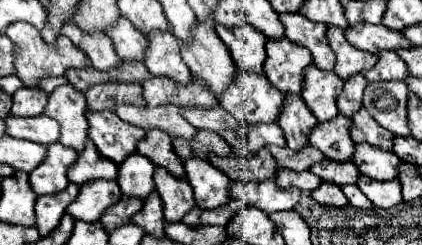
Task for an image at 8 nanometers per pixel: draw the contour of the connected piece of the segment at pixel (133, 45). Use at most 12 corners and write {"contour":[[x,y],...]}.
{"contour":[[128,19],[106,35],[124,63],[144,61],[148,39]]}

